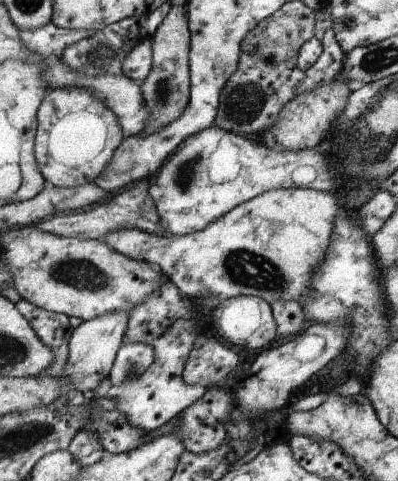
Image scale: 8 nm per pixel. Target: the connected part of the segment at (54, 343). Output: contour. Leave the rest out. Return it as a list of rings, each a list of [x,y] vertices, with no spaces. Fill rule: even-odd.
[[[23,298],[16,305],[30,321],[31,327],[35,329],[40,340],[55,353],[55,361],[40,375],[60,378],[68,364],[69,342],[75,331],[70,325],[70,317],[48,312]]]

